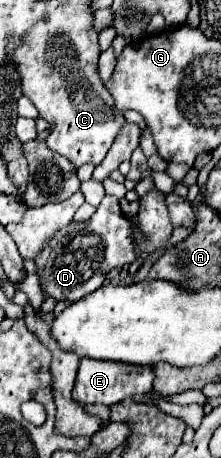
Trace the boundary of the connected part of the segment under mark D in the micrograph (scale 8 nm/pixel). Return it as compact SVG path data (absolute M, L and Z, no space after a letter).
M106 195L102 199L102 203L98 205L96 213L86 221L86 227L88 227L90 233L100 235L100 237L74 237L74 239L82 239L84 243L88 243L90 249L82 249L82 253L78 253L78 255L86 255L86 257L62 257L62 229L56 231L54 237L44 245L44 249L34 257L36 273L40 277L42 291L48 297L56 299L56 301L70 301L70 303L74 303L74 301L86 297L88 293L92 293L98 287L102 287L102 283L106 281L106 275L112 269L122 267L126 263L130 265L136 259L130 221L122 213L120 203L118 203L116 197Z

